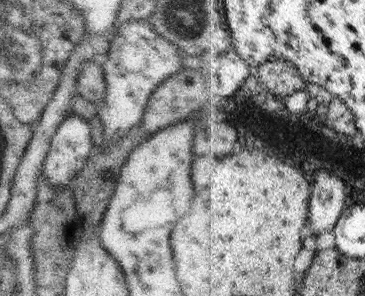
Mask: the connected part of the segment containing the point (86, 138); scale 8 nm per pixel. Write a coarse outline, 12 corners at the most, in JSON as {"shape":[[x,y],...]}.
{"shape":[[72,112],[49,145],[44,175],[70,186],[91,154],[90,124]]}

